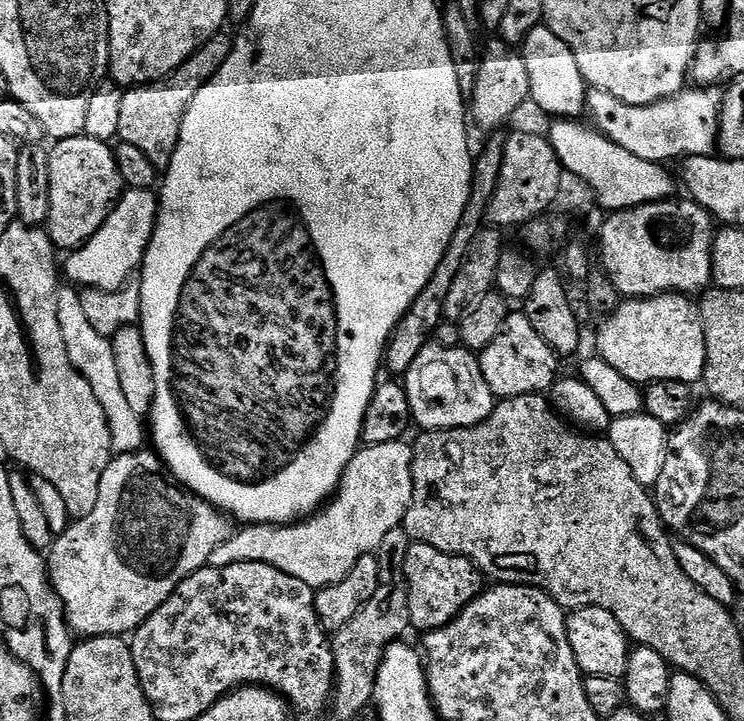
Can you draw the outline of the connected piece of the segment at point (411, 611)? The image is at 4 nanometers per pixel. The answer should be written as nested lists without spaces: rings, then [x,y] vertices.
[[[413,543],[402,565],[402,576],[408,579],[408,618],[413,629],[427,634],[446,626],[459,616],[460,611],[482,591],[481,573],[465,556],[440,552],[429,544]]]

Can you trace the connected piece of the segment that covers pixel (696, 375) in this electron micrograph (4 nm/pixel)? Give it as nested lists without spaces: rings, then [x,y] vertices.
[[[662,292],[647,298],[628,298],[620,307],[603,321],[596,344],[600,347],[600,360],[609,364],[618,374],[622,374],[637,386],[647,386],[658,382],[678,382],[689,386],[703,381],[706,366],[706,338],[699,307],[691,304],[687,295],[678,292]]]

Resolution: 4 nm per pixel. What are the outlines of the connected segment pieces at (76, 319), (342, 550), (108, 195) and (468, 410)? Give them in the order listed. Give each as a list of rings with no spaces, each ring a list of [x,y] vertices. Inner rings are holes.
[[[68,286],[63,289],[62,319],[70,362],[80,371],[82,378],[90,384],[90,390],[94,390],[94,398],[98,398],[98,402],[102,402],[102,406],[106,410],[106,418],[112,431],[113,453],[125,456],[131,452],[141,451],[146,444],[145,421],[138,414],[134,414],[134,410],[128,405],[124,396],[118,378],[118,366],[114,362],[111,339],[98,334],[98,330],[94,330],[94,326],[90,326],[90,318],[86,318],[86,310],[82,310],[80,292],[75,287]]]
[[[407,439],[391,440],[381,444],[369,444],[361,447],[345,472],[340,487],[334,495],[317,511],[299,522],[287,526],[274,524],[254,524],[233,531],[232,537],[210,554],[207,563],[213,568],[225,568],[231,564],[269,564],[302,582],[306,582],[313,590],[328,587],[344,579],[356,564],[358,558],[375,553],[380,544],[395,528],[401,527],[408,507],[412,505],[412,495],[416,487],[412,481],[412,458],[414,448]]]
[[[86,135],[57,140],[48,152],[50,166],[50,214],[46,231],[57,250],[83,247],[120,201],[126,185],[119,173],[116,153],[111,143]]]
[[[463,347],[424,348],[420,357],[403,373],[402,383],[410,398],[412,419],[424,430],[473,428],[486,420],[498,403],[490,386],[480,379],[477,361]]]

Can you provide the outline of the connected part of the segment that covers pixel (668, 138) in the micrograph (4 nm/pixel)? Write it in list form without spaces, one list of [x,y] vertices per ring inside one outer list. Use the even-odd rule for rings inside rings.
[[[690,88],[670,99],[659,100],[658,103],[647,104],[645,107],[634,109],[617,108],[612,110],[614,102],[612,98],[604,93],[592,92],[587,95],[588,114],[591,114],[595,129],[616,145],[622,146],[630,154],[637,155],[646,161],[656,163],[667,163],[668,160],[683,159],[686,156],[710,156],[715,153],[719,143],[720,135],[720,106],[721,95],[711,89]]]

